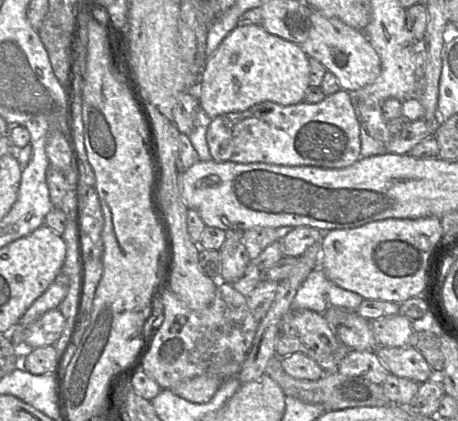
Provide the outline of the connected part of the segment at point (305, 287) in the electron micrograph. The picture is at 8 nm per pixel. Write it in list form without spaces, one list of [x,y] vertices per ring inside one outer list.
[[[320,267],[312,270],[299,286],[292,302],[292,309],[308,309],[324,313],[328,308],[326,290],[330,283]]]

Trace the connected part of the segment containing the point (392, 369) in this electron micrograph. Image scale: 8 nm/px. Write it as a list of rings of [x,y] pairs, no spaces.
[[[414,345],[405,347],[378,346],[374,351],[389,372],[397,377],[423,384],[430,379],[433,373],[423,355]]]

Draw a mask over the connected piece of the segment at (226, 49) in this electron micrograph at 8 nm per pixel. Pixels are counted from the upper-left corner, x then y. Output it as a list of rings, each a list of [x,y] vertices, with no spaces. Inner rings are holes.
[[[261,24],[237,25],[206,59],[198,83],[197,98],[205,120],[231,112],[246,111],[264,101],[283,106],[294,105],[304,102],[310,86],[309,77],[308,56],[300,45],[269,33]]]

